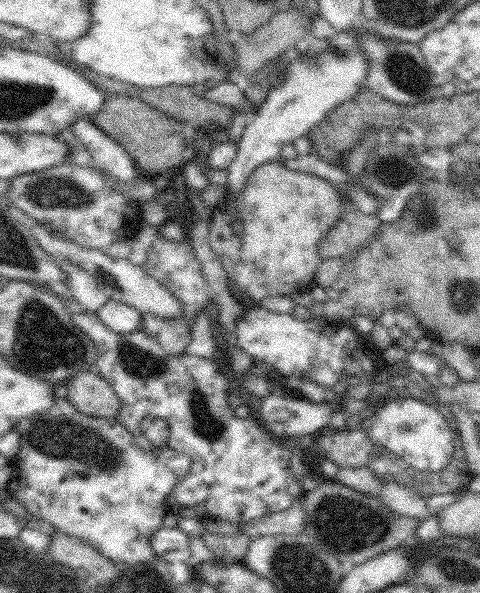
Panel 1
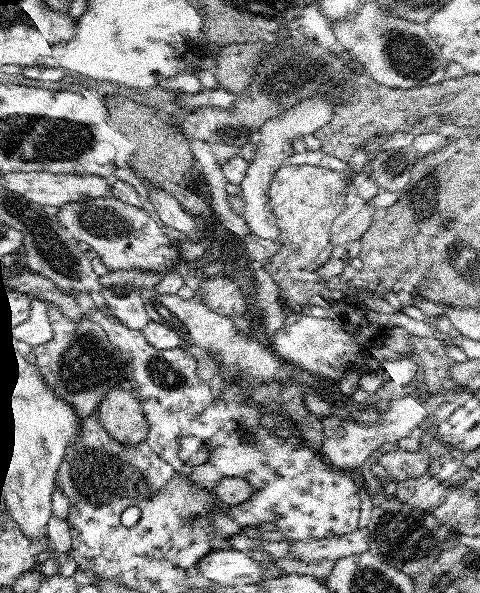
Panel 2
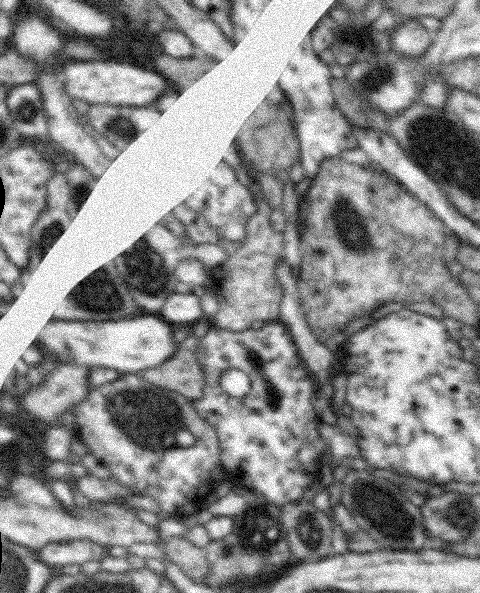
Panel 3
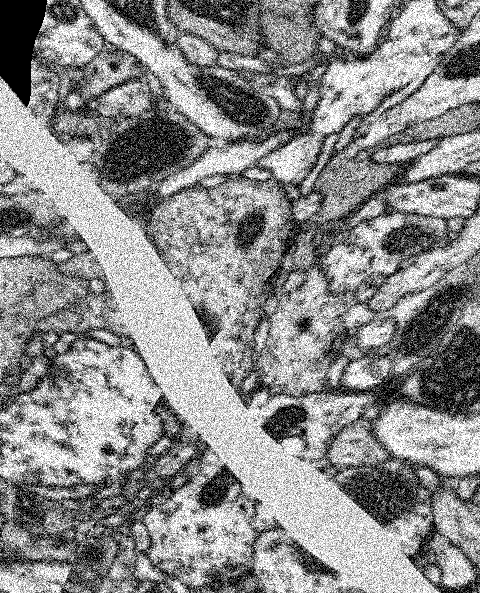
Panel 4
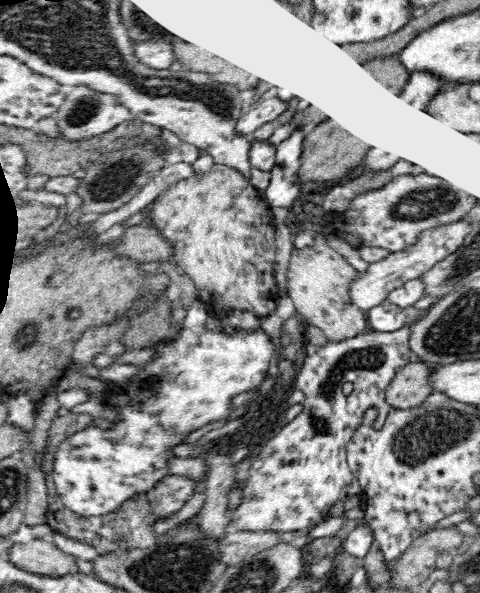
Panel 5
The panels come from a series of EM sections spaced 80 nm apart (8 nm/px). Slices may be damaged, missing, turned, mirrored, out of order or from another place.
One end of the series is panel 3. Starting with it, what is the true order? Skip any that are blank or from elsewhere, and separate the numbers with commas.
3, 4, 5, 1, 2

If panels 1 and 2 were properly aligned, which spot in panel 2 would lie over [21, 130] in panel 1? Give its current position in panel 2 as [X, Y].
[70, 164]

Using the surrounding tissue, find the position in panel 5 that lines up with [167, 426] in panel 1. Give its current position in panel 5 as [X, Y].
[359, 415]

